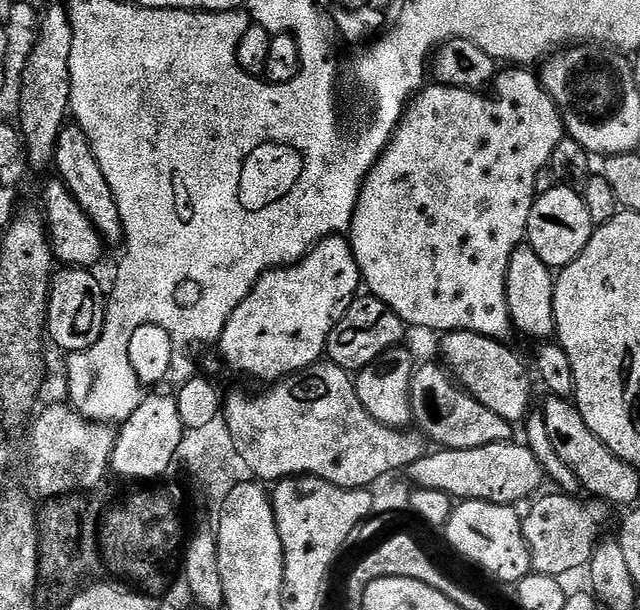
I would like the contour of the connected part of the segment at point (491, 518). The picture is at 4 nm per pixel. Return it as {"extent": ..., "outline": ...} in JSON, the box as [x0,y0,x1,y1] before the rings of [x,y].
{"extent":[445,501,533,587],"outline":[[[459,501],[454,506],[451,518],[445,526],[447,541],[464,557],[467,561],[472,561],[475,565],[480,565],[491,577],[496,577],[499,581],[504,581],[508,587],[518,585],[521,579],[525,579],[533,572],[531,567],[531,556],[529,547],[525,543],[523,534],[523,518],[518,508],[509,505],[498,505],[488,501]]]}

